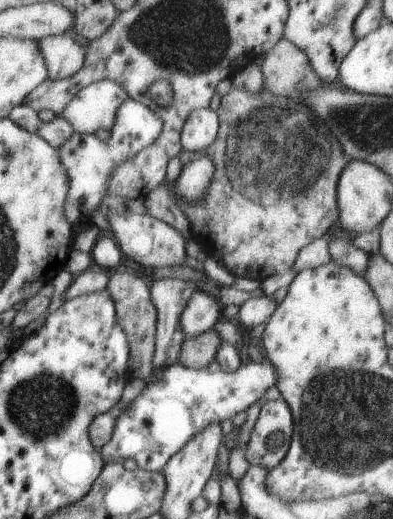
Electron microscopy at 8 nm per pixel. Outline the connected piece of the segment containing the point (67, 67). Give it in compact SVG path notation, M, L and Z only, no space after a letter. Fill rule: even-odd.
M68 33L38 40L50 80L64 80L74 76L85 65L84 46Z

